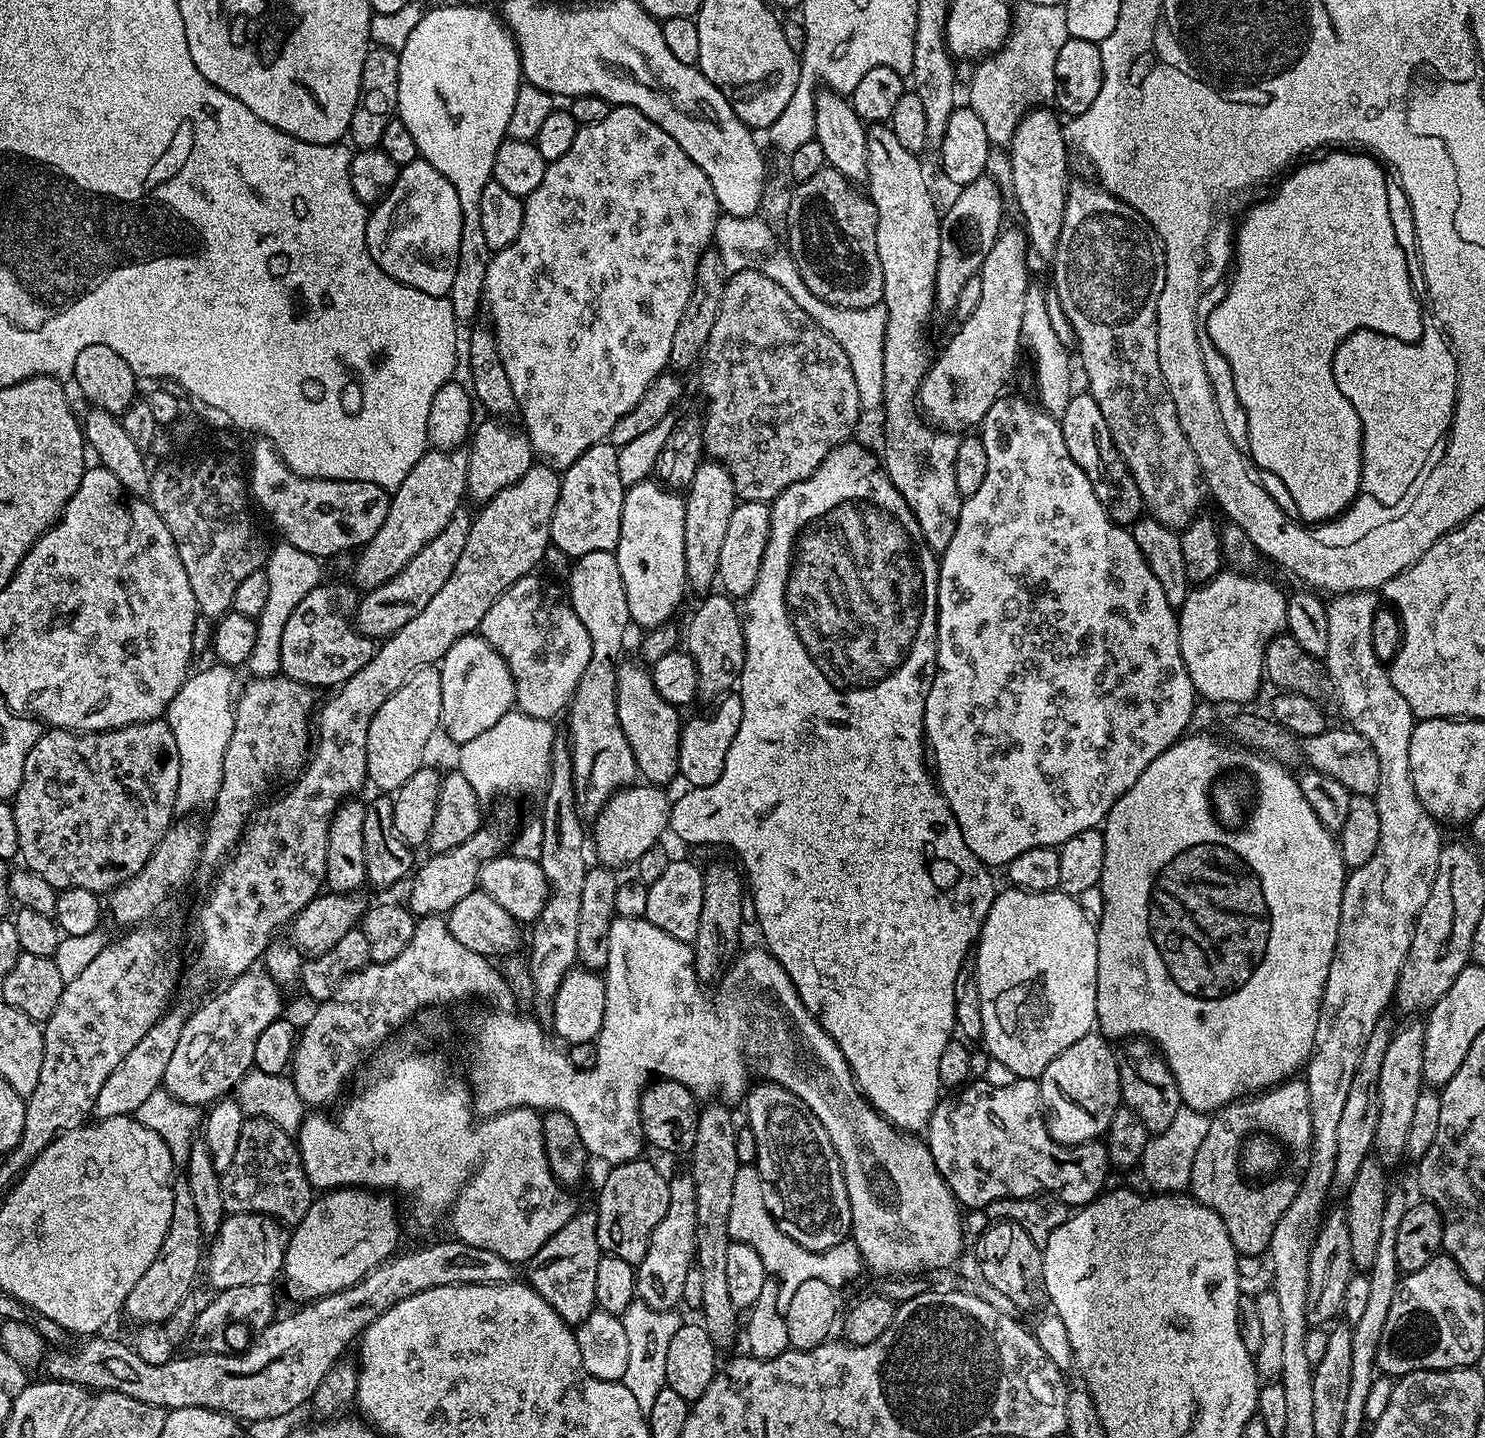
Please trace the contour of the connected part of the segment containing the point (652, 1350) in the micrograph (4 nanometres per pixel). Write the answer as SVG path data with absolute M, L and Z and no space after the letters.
M639 1300L632 1301L621 1316L629 1340L629 1365L621 1383L624 1383L630 1394L638 1401L638 1408L645 1416L653 1409L655 1395L665 1387L666 1383L666 1351L670 1340L681 1325L675 1311L655 1312Z

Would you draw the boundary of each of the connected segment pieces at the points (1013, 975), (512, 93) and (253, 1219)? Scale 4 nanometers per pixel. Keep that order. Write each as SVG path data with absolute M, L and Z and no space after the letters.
M1015 886L1005 887L1005 892L997 891L992 897L990 910L984 913L984 924L978 929L978 939L974 945L974 959L976 962L976 980L978 995L981 998L982 1026L984 1034L983 1047L988 1055L1006 1071L1012 1072L1013 1077L1021 1080L1036 1080L1062 1054L1062 1050L1074 1046L1078 1038L1086 1038L1097 1027L1096 1022L1096 991L1098 990L1098 934L1097 925L1084 913L1081 901L1075 896L1068 896L1065 892L1027 892L1025 888Z
M444 4L441 8L430 9L429 12L427 9L421 15L418 26L414 26L414 30L410 30L410 38L406 38L406 46L402 46L398 51L400 54L400 61L398 62L398 106L396 107L398 118L406 126L406 130L410 130L410 134L414 137L414 146L419 159L430 162L430 166L434 166L434 170L438 170L438 174L442 174L442 178L446 178L446 182L450 182L450 186L454 186L454 190L458 194L458 202L464 207L462 210L462 218L464 219L462 242L458 242L458 270L454 270L454 286L450 286L447 298L450 306L454 306L457 321L464 322L464 320L468 320L467 322L472 322L477 319L476 311L481 311L482 308L486 270L490 259L486 238L482 235L478 202L482 202L482 190L486 190L486 186L493 179L494 154L498 154L498 146L502 146L502 142L508 136L510 117L514 114L514 102L518 98L518 90L522 83L520 52L516 49L516 40L512 36L512 31L510 31L503 19L497 13L495 16L488 8L475 8L472 4Z
M256 1212L229 1213L213 1237L206 1256L206 1276L215 1291L234 1286L269 1284L283 1273L289 1231L272 1217Z

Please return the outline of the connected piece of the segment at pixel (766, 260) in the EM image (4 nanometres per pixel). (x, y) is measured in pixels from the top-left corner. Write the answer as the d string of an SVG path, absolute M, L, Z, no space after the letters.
M721 214L716 217L716 229L712 235L714 241L714 251L722 258L725 273L729 275L746 270L758 270L762 274L772 278L777 282L790 297L795 300L801 310L809 314L810 318L824 328L842 346L848 360L852 358L852 348L844 344L844 332L840 332L840 316L888 316L884 304L878 303L864 309L846 309L831 305L818 298L802 281L800 272L793 262L790 251L785 248L783 243L776 241L776 236L772 233L772 228L766 221L760 220L759 215L755 216L730 216Z

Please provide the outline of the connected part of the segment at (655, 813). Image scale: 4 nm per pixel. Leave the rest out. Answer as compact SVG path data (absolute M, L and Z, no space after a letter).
M640 782L621 789L608 800L607 806L595 817L593 823L594 850L601 865L611 868L633 865L646 850L661 841L661 834L667 831L671 808L671 799L665 792L659 785Z

